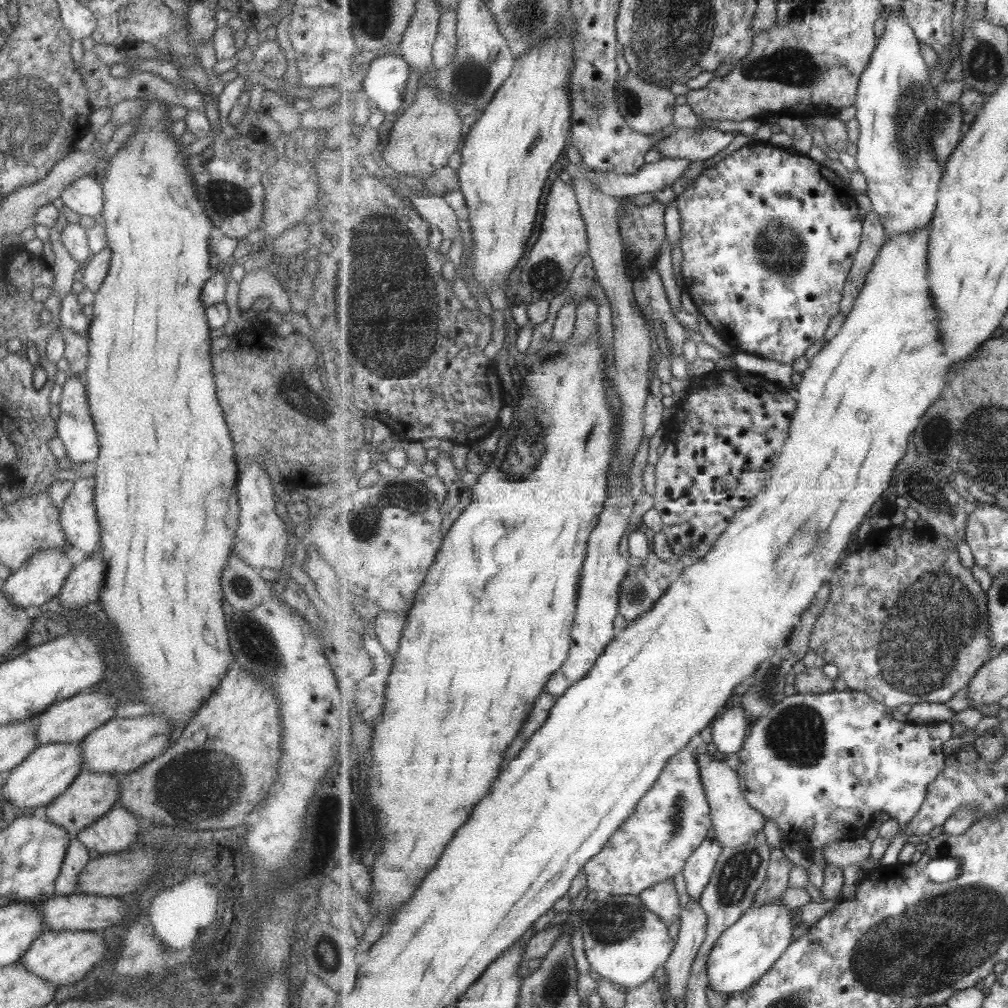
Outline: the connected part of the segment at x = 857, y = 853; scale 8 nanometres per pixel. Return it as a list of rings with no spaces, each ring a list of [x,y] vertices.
[[[865,837],[832,842],[825,846],[825,850],[823,850],[826,862],[838,866],[841,869],[847,868],[851,864],[861,866],[862,862],[871,856],[871,854],[872,842],[869,842]]]

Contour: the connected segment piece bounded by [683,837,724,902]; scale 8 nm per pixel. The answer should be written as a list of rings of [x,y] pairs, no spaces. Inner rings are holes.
[[[708,838],[689,857],[683,875],[690,898],[697,899],[697,902],[699,902],[699,896],[703,894],[705,886],[709,884],[711,874],[716,869],[723,849],[724,846],[719,842],[719,839]]]

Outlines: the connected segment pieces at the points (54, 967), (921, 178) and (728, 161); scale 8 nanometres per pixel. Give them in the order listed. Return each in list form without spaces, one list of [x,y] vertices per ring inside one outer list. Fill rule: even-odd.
[[[43,931],[31,942],[25,954],[15,964],[25,971],[51,983],[55,987],[71,985],[82,980],[87,972],[99,962],[103,962],[103,954],[109,948],[100,932],[95,931]]]
[[[900,12],[890,16],[884,35],[878,41],[870,65],[862,76],[856,99],[856,119],[860,122],[861,136],[854,156],[859,170],[868,178],[868,197],[872,208],[881,215],[888,240],[895,235],[917,234],[930,227],[938,209],[938,192],[944,177],[944,166],[934,153],[934,116],[941,100],[938,88],[931,80],[932,70],[927,66],[917,33]]]
[[[755,142],[751,144],[743,145],[741,148],[737,149],[735,152],[731,153],[728,157],[719,161],[715,167],[709,170],[703,171],[690,186],[686,188],[680,195],[676,197],[676,205],[678,206],[680,215],[682,216],[682,241],[680,242],[682,248],[682,263],[681,263],[681,273],[683,278],[684,290],[686,290],[695,300],[695,304],[699,307],[699,312],[703,315],[706,320],[715,328],[715,331],[720,336],[720,338],[732,348],[733,353],[735,352],[746,352],[751,354],[759,355],[760,357],[765,357],[771,360],[776,360],[782,363],[791,363],[793,360],[797,360],[799,356],[803,356],[811,344],[815,344],[817,340],[821,340],[831,324],[831,320],[842,312],[840,306],[842,305],[842,298],[844,295],[844,288],[847,284],[847,279],[850,277],[851,271],[854,268],[854,262],[863,242],[863,223],[864,219],[859,216],[859,206],[857,205],[857,200],[855,200],[855,193],[852,195],[847,189],[847,185],[843,182],[843,177],[839,176],[833,170],[827,168],[825,165],[819,164],[817,161],[807,157],[807,155],[798,154],[794,151],[790,151],[787,147],[775,146],[764,142]]]

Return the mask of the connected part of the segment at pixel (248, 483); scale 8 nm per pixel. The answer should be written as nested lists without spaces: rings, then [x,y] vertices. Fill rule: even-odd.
[[[245,462],[245,468],[238,468],[235,488],[239,512],[232,552],[250,568],[267,568],[281,572],[285,547],[291,539],[291,534],[275,513],[274,491],[269,476],[257,462]]]

